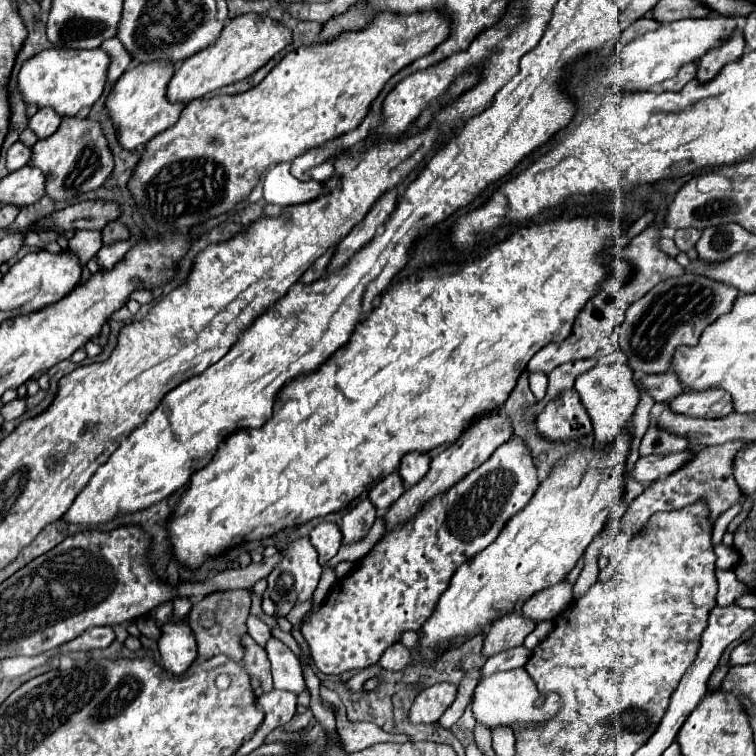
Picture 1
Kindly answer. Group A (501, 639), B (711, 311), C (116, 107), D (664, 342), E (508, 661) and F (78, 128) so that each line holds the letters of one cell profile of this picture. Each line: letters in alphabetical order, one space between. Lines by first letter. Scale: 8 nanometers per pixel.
A
B D
C
E
F

